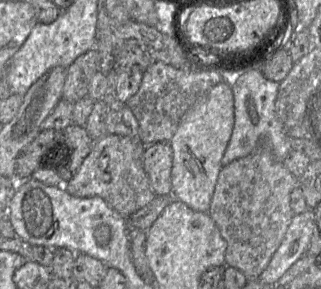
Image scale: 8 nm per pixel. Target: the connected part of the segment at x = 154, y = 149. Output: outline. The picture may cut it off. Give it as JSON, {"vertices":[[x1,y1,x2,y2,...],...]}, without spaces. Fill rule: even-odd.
{"vertices":[[156,142,146,146,142,162,153,192,159,196,172,195,173,151,170,143]]}

